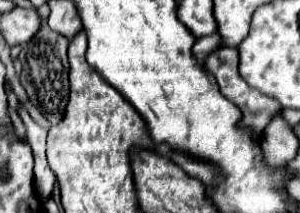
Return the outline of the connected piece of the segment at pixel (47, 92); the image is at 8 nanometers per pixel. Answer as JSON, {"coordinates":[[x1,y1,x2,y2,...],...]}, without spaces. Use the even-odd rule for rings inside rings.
{"coordinates":[[43,23,41,31,25,43,19,53,23,71,21,71,21,85,27,91,29,101,41,111,41,115,49,121,49,125,57,125,63,121,63,109,69,103,69,61,67,61,67,45,69,41,55,33,47,23]]}

